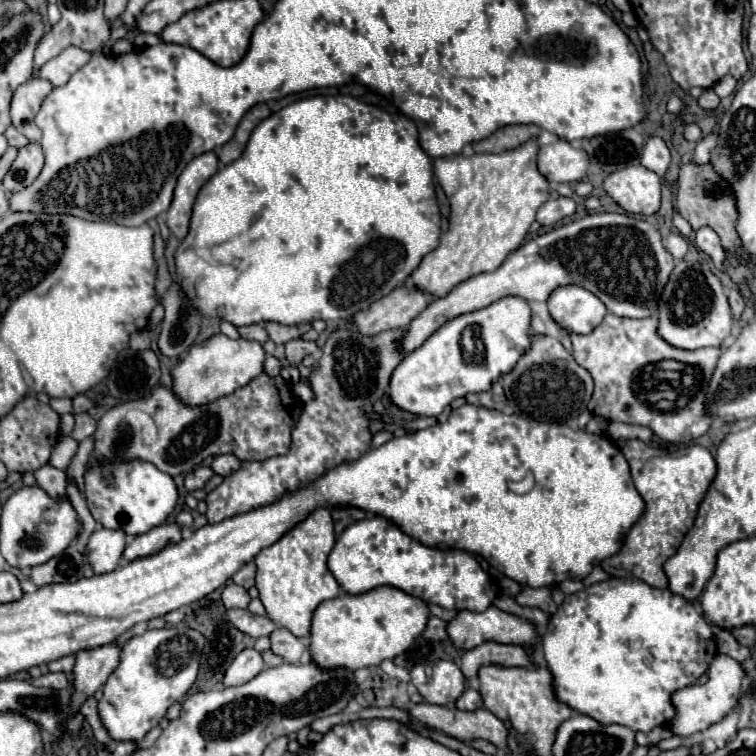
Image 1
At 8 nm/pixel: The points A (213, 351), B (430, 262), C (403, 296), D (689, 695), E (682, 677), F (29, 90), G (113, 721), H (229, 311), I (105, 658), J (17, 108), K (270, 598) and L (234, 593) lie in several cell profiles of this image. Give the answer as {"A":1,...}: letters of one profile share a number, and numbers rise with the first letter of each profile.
{"A":1,"B":2,"C":3,"D":4,"E":5,"F":6,"G":7,"H":8,"I":9,"J":6,"K":10,"L":11}

